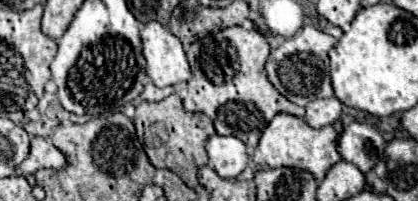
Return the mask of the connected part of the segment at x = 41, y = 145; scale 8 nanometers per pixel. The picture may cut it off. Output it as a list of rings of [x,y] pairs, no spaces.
[[[34,137],[30,155],[26,157],[26,161],[22,165],[18,165],[16,173],[30,175],[30,173],[36,173],[38,169],[44,169],[44,167],[62,169],[64,165],[66,165],[66,157],[60,149],[56,149],[50,141],[42,139],[42,137]]]

